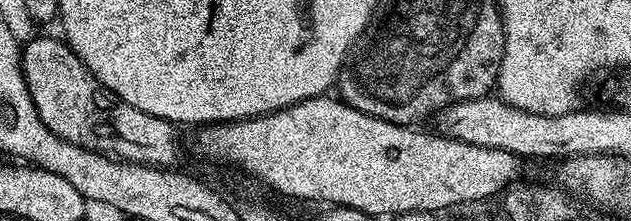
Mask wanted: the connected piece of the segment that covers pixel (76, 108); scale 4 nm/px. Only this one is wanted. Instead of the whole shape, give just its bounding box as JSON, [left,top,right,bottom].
[21,38,179,168]

